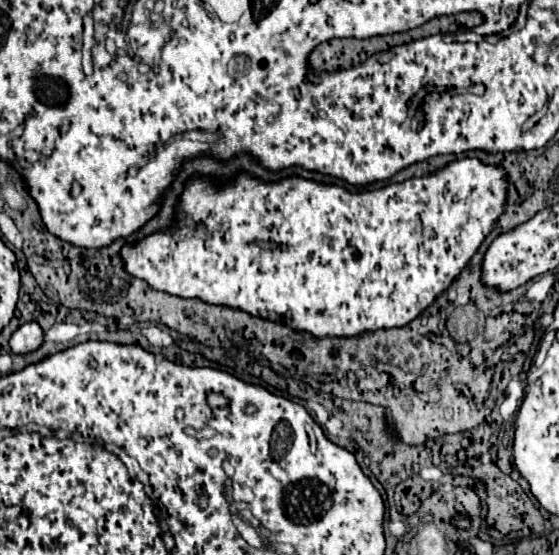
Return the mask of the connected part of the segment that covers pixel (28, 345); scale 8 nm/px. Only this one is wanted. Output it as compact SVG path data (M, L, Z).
M27 322L27 324L21 324L13 334L11 334L11 340L9 340L9 346L15 354L25 354L25 352L31 352L31 350L37 350L43 342L43 330L37 322Z

